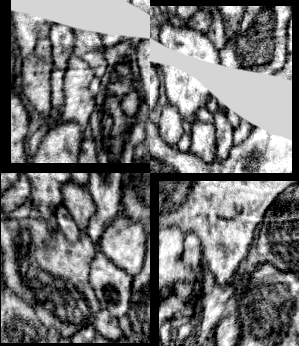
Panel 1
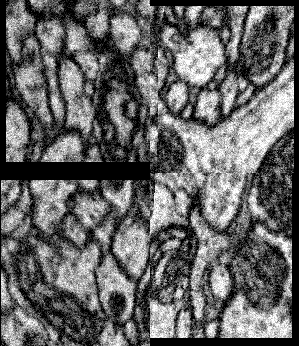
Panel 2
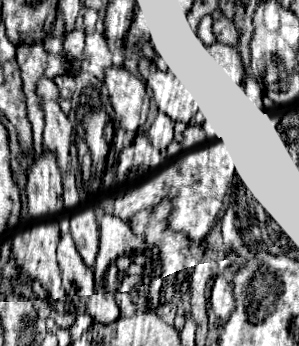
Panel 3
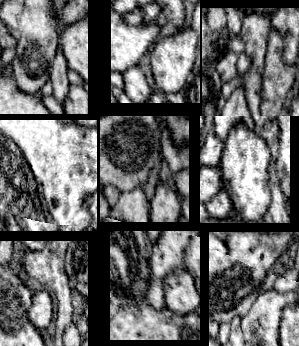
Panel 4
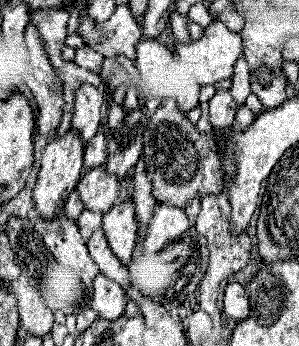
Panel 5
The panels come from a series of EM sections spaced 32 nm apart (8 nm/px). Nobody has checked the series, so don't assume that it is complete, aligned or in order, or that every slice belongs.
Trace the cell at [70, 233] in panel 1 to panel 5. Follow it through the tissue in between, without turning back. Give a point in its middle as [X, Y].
[72, 209]

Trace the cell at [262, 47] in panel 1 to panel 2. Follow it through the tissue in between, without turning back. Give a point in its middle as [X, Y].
[263, 44]

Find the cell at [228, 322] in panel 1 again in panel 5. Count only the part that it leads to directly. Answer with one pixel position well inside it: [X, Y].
[236, 306]

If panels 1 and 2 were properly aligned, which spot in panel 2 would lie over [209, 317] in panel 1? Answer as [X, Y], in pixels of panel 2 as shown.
[200, 259]

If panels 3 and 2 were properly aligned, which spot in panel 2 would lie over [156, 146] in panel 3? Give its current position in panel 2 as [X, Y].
[173, 105]

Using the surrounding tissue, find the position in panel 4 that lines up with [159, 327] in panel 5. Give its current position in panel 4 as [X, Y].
[127, 319]

